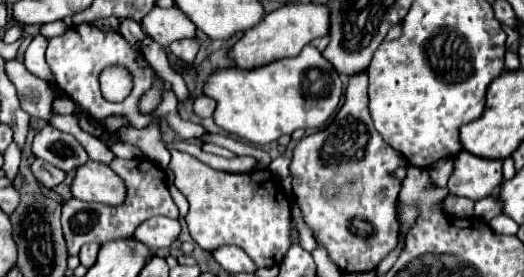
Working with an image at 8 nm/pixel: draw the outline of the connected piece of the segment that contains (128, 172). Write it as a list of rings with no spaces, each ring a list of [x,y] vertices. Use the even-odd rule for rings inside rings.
[[[137,156],[133,160],[113,158],[113,162],[109,166],[111,166],[111,170],[119,172],[119,176],[125,180],[125,186],[127,186],[125,202],[119,206],[107,206],[107,204],[99,204],[99,202],[89,204],[89,202],[83,202],[77,198],[69,198],[63,204],[61,224],[63,224],[65,242],[67,242],[67,252],[71,256],[75,256],[79,252],[79,248],[87,242],[105,244],[115,238],[133,236],[137,226],[153,216],[179,218],[179,210],[169,194],[169,188],[167,188],[167,174],[157,162],[153,162],[147,156]]]

